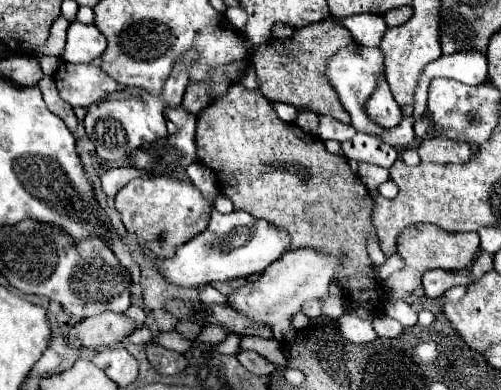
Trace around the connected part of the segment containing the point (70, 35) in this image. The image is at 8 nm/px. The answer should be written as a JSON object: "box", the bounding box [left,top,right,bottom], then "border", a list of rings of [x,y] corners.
{"box":[61,20,107,64],"border":[[[75,20],[67,30],[67,44],[61,58],[69,64],[89,64],[99,58],[105,48],[107,40],[95,26]]]}

